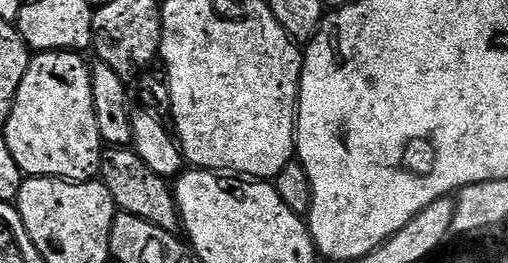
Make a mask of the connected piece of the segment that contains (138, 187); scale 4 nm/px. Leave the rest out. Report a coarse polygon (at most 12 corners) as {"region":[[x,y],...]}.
{"region":[[110,148],[100,180],[121,211],[179,231],[171,185],[134,153]]}

